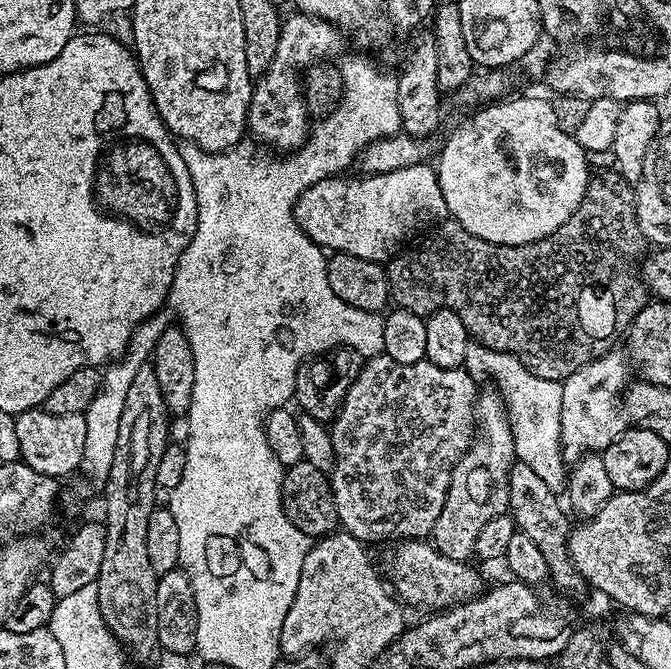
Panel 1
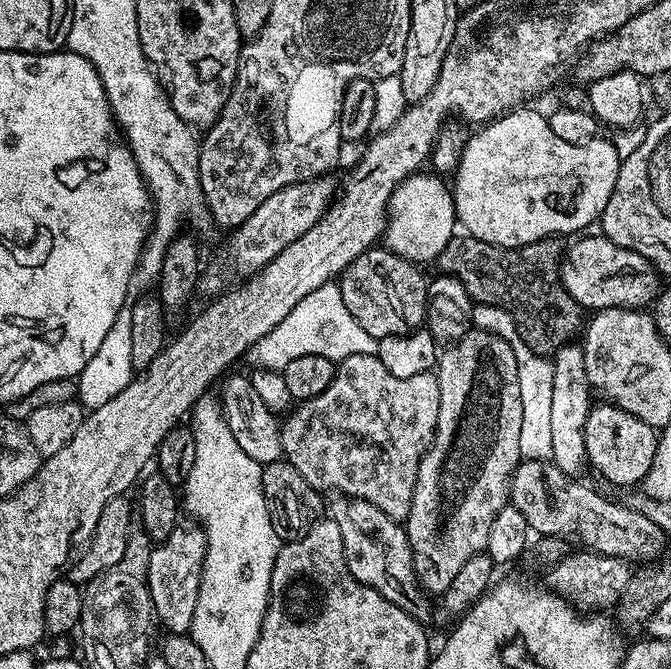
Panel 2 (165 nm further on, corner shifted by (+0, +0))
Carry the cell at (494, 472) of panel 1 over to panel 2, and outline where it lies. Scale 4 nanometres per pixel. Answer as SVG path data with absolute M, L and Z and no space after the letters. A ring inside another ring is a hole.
M472 328L462 338L458 338L454 343L447 345L439 353L434 369L438 378L438 394L440 395L440 405L438 406L438 422L436 423L436 434L432 437L432 445L424 453L422 462L418 466L418 478L414 486L414 498L410 502L410 514L406 521L406 531L410 550L412 551L412 568L416 571L416 578L425 593L443 594L446 586L454 582L458 570L474 558L474 554L483 552L487 546L487 538L490 535L490 526L494 523L494 518L498 512L510 504L512 495L512 475L522 459L520 447L518 446L518 434L522 434L522 394L518 386L518 362L514 362L514 350L510 350L510 345L498 334L490 334L481 328Z

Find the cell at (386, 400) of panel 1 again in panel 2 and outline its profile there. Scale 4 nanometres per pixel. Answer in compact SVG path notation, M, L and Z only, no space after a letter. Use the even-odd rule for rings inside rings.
M350 354L337 363L334 378L322 394L299 401L283 417L280 425L283 459L290 461L294 470L298 470L298 474L302 474L302 478L321 493L362 498L378 506L378 510L390 518L407 521L418 466L436 434L439 405L435 371L414 374L414 378L394 378L394 374L382 366L379 356Z

